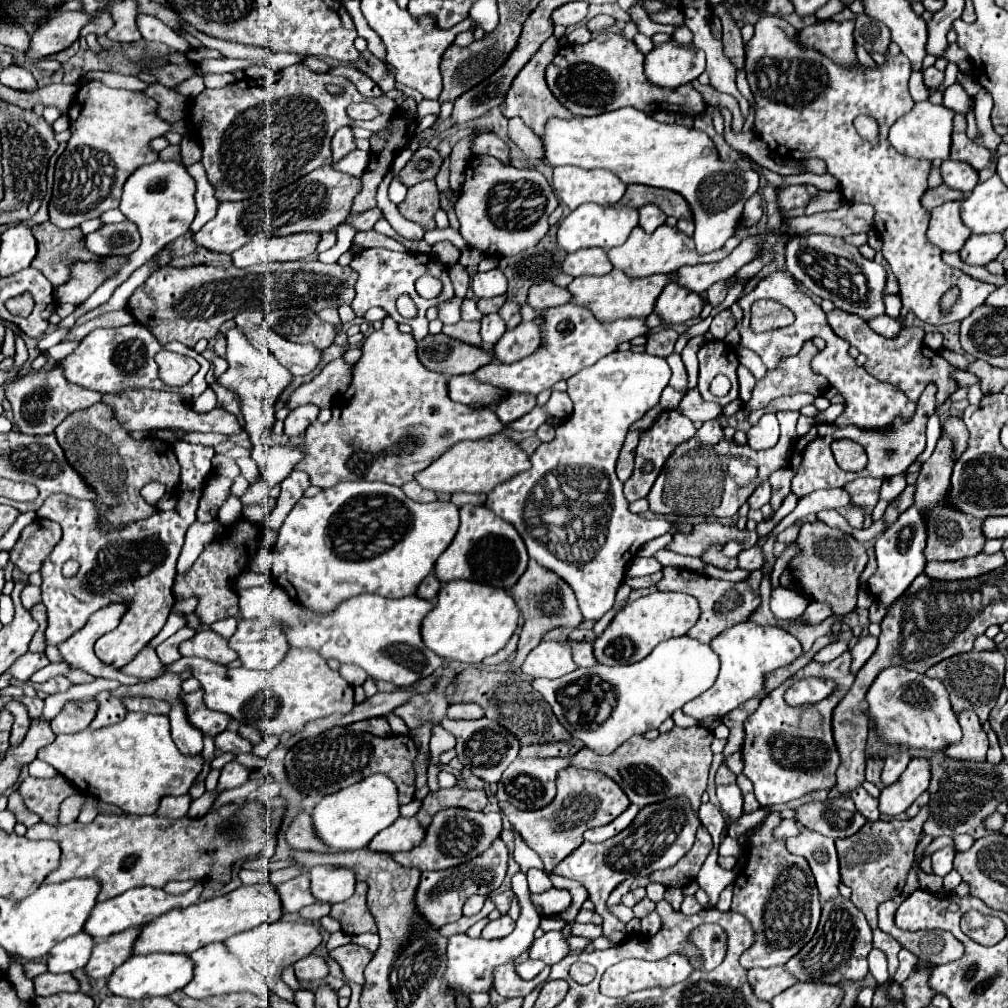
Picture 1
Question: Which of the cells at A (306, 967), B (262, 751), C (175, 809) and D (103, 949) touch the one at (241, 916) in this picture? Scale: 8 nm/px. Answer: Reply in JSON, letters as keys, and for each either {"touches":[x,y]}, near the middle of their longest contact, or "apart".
{"A":"apart","B":"apart","C":"apart","D":{"touches":[135,940]}}

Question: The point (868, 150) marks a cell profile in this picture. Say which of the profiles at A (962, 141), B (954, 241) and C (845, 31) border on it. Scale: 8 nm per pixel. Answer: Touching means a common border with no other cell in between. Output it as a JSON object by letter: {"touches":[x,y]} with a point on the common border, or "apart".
{"A":"apart","B":{"touches":[926,235]},"C":{"touches":[823,54]}}

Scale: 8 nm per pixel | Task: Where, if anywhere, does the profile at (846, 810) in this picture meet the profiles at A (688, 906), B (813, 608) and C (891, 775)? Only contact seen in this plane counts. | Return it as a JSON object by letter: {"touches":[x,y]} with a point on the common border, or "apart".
{"A":"apart","B":"apart","C":"apart"}

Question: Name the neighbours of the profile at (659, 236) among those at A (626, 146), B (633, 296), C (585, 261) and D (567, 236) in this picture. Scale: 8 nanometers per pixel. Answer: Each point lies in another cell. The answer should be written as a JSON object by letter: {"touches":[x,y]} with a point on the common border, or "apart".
{"A":{"touches":[709,252]},"B":{"touches":[640,277]},"C":{"touches":[609,260]},"D":{"touches":[624,241]}}

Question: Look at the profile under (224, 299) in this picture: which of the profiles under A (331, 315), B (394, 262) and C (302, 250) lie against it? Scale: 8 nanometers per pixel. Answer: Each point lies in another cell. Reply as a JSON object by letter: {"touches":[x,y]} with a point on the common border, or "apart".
{"A":{"touches":[327,308]},"B":{"touches":[354,283]},"C":{"touches":[290,261]}}

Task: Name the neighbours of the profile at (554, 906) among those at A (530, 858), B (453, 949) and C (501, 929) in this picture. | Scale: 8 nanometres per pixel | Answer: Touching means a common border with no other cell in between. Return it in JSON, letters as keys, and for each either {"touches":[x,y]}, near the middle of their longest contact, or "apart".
{"A":"apart","B":{"touches":[533,905]},"C":"apart"}

